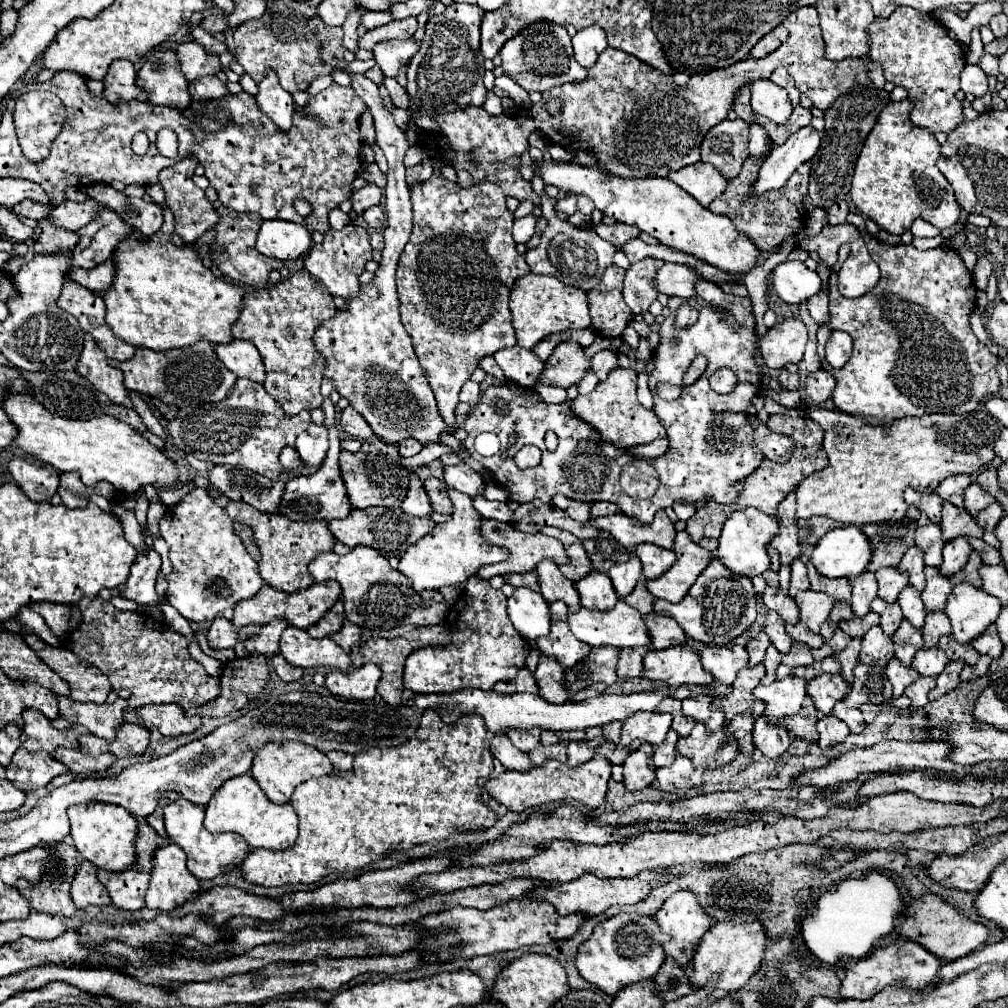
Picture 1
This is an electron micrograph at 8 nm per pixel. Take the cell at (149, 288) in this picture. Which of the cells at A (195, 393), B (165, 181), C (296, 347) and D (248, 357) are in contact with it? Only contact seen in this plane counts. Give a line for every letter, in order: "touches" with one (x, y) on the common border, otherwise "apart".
A: touches (175, 348)
B: touches (173, 216)
C: touches (238, 315)
D: touches (223, 343)

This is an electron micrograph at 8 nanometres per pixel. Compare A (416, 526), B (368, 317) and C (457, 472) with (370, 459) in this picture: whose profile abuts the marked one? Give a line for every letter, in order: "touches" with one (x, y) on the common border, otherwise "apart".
A: touches (377, 505)
B: touches (385, 440)
C: apart

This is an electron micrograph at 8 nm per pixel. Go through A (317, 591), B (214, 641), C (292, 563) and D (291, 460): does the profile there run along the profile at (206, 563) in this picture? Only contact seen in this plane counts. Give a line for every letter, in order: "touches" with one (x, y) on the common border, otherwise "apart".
A: touches (244, 599)
B: touches (222, 616)
C: touches (260, 573)
D: apart

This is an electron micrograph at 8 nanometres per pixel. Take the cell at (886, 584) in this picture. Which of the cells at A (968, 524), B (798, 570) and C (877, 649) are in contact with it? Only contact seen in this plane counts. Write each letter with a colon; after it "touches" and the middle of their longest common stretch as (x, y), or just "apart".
A: apart
B: apart
C: apart

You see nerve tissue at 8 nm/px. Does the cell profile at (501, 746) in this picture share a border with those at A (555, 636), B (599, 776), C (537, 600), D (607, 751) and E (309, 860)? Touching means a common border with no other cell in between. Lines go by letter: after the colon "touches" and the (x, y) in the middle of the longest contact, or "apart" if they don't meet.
A: apart
B: touches (519, 769)
C: apart
D: apart
E: touches (490, 749)

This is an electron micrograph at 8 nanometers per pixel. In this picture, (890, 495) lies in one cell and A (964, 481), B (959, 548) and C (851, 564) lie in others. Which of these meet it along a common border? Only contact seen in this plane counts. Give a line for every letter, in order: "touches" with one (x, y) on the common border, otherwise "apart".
A: touches (948, 476)
B: apart
C: touches (851, 524)

